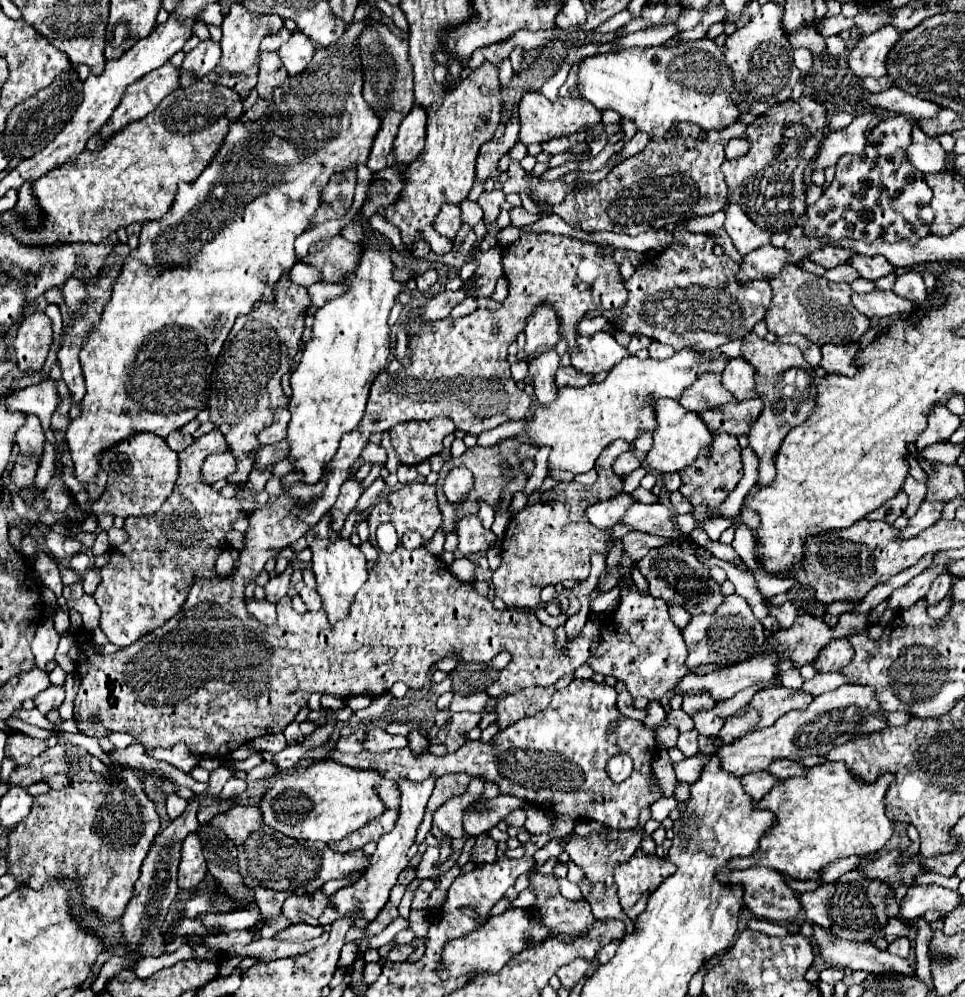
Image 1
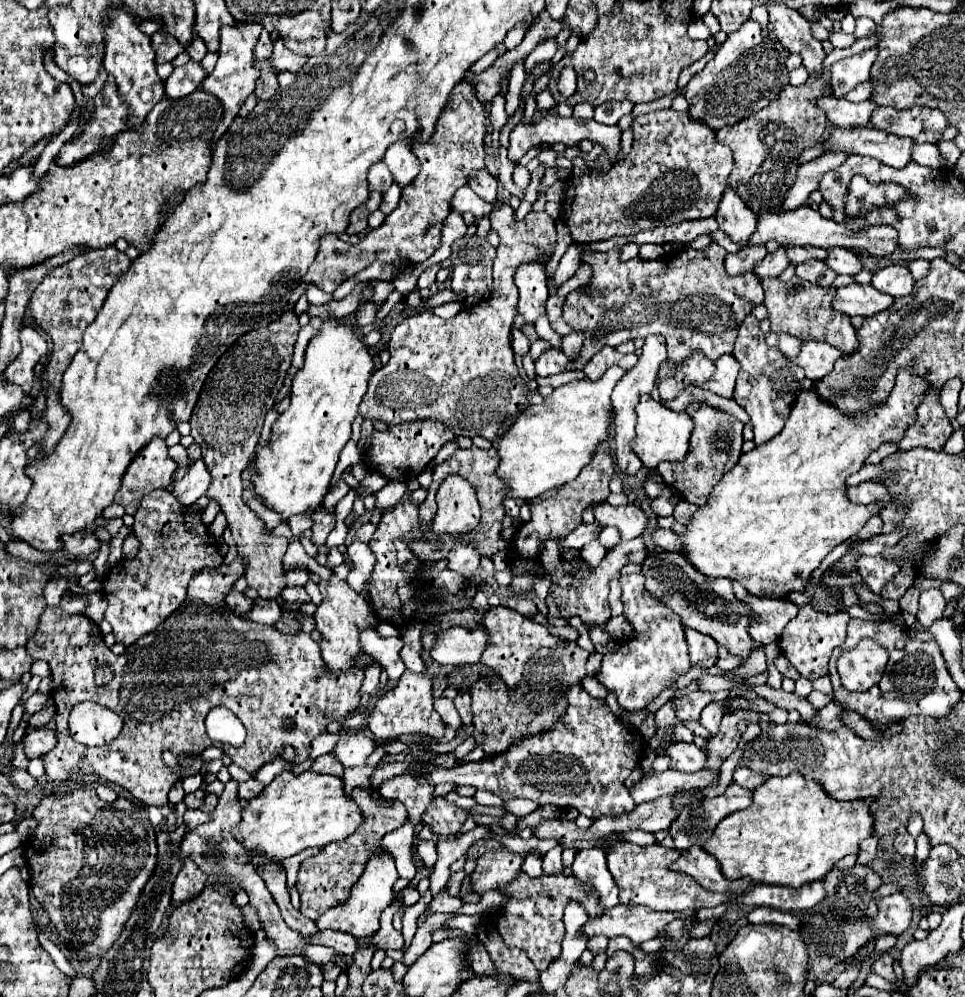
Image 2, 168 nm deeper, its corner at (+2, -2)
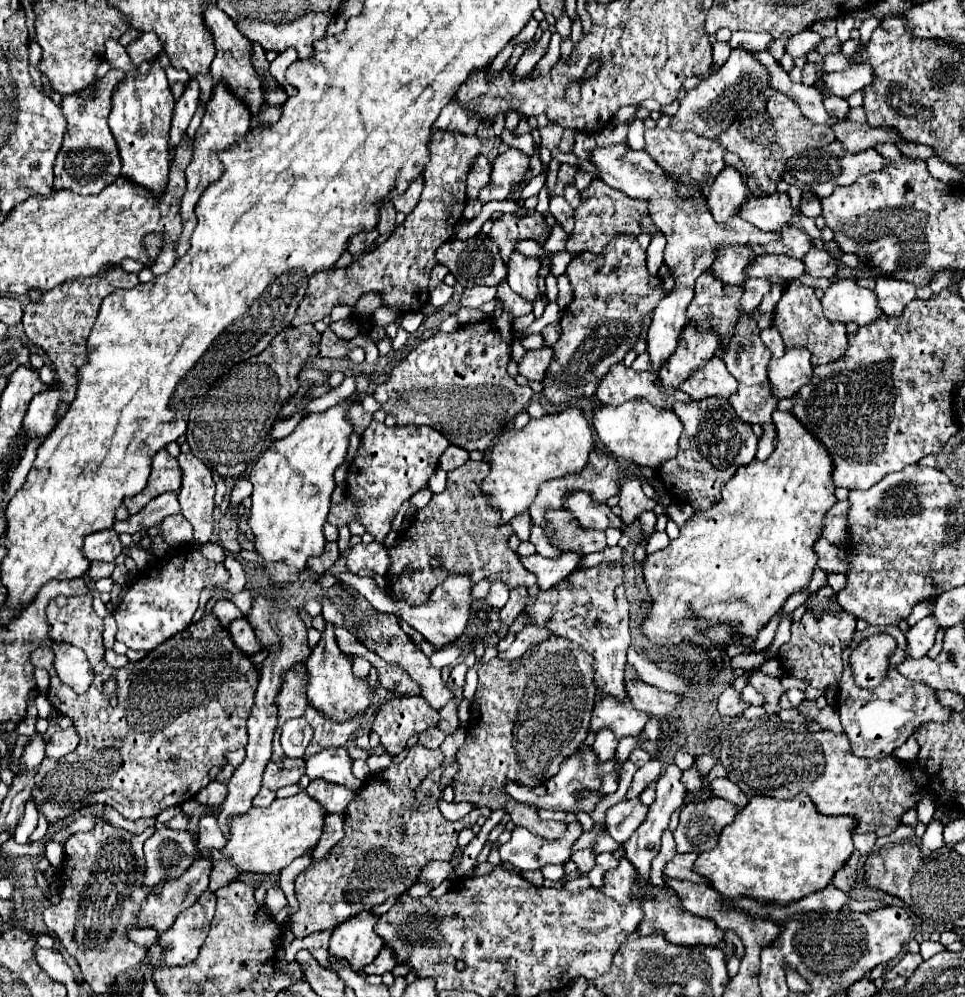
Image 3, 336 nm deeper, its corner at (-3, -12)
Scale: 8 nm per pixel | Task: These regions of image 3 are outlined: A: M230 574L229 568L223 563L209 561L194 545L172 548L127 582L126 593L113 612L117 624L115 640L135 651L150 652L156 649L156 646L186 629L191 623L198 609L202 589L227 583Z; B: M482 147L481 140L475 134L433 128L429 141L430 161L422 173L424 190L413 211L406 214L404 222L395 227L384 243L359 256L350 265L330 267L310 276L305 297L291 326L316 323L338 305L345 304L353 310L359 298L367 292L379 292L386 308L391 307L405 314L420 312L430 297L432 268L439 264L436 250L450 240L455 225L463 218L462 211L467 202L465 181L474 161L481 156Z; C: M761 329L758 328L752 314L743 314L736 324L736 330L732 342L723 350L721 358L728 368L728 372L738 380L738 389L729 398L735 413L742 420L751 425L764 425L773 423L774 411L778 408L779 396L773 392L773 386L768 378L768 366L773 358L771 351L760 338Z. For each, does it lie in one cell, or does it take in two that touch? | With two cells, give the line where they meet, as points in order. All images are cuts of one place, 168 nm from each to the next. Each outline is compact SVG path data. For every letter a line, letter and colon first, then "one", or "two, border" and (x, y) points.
A: one
B: one
C: one

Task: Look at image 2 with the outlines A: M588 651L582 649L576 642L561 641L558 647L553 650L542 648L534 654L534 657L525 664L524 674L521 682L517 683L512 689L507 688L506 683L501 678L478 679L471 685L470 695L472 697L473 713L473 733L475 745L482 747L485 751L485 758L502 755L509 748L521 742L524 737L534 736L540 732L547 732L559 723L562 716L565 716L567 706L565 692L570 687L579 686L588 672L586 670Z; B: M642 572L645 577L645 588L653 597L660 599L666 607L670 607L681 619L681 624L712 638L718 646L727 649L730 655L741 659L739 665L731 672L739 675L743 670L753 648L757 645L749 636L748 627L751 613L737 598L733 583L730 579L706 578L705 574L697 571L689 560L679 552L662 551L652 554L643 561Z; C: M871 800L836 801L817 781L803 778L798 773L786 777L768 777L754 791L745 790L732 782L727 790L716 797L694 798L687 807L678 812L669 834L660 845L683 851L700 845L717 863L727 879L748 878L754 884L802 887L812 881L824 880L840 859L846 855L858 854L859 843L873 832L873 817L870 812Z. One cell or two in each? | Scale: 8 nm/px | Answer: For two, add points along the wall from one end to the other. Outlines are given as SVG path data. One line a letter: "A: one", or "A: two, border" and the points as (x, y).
A: one
B: one
C: two, border (752, 791), (750, 803), (744, 808), (727, 814), (716, 825), (712, 834), (702, 846)

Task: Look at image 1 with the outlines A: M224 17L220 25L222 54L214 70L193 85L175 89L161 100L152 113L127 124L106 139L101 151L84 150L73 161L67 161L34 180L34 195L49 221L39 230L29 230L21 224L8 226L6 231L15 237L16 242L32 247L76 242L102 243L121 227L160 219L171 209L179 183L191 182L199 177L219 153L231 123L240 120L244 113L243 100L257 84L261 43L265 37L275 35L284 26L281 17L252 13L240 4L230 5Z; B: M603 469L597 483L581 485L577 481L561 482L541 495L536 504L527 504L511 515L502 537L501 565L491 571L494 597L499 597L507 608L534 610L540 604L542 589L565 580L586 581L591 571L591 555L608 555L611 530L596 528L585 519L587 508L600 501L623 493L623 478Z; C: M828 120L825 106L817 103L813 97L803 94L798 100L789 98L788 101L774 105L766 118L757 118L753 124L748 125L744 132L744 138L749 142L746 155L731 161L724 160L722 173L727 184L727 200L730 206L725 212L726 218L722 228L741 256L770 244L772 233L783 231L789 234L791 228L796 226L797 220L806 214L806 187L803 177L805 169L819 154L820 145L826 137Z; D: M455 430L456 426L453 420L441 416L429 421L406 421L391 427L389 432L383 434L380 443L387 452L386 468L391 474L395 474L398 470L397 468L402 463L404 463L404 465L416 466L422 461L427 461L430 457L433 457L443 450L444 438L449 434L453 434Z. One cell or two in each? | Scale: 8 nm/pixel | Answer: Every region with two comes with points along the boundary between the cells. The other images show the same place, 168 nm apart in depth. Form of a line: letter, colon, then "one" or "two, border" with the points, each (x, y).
A: two, border (205, 78), (231, 88), (242, 100)
B: one
C: two, border (730, 204), (735, 204), (756, 225), (771, 233)
D: two, border (386, 433), (389, 435), (390, 443), (401, 463)

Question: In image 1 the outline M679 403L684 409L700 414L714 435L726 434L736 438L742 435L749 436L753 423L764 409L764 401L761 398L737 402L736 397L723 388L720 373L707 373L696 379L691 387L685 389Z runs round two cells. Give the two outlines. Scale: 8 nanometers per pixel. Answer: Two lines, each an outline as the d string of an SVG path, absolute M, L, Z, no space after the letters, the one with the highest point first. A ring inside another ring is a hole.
M720 373L703 374L691 387L685 389L679 400L684 409L693 410L697 414L714 408L721 409L729 402L737 404L736 397L723 388Z
M752 398L736 403L729 402L723 408L701 412L707 427L714 435L726 434L732 437L749 436L755 420L764 409L761 398Z

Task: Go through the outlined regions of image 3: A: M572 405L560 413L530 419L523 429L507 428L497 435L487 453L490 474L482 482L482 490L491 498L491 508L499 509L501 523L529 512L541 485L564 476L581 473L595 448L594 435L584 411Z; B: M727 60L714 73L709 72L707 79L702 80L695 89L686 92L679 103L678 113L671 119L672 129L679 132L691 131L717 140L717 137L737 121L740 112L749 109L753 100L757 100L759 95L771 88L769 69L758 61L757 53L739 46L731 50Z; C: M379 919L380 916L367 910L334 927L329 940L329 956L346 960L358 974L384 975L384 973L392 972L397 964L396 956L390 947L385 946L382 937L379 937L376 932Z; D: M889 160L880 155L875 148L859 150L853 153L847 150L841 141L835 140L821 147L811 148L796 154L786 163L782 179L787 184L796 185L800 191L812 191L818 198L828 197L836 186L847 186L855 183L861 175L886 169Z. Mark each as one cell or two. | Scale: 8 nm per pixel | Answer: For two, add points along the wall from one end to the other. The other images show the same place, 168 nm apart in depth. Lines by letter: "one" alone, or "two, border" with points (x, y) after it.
A: one
B: one
C: two, border (384, 945), (374, 960), (361, 970), (363, 973)
D: one

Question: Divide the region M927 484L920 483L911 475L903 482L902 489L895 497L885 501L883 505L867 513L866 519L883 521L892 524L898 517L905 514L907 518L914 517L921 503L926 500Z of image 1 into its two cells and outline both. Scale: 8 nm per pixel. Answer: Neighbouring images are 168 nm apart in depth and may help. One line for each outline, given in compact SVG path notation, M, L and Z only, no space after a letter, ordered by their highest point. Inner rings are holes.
M911 475L907 476L903 482L902 488L907 492L908 504L905 510L905 515L907 518L914 517L921 503L926 500L928 487L927 484L920 483Z
M900 489L895 497L885 501L883 505L867 513L866 519L883 521L892 524L898 517L905 513L908 504L907 492Z

